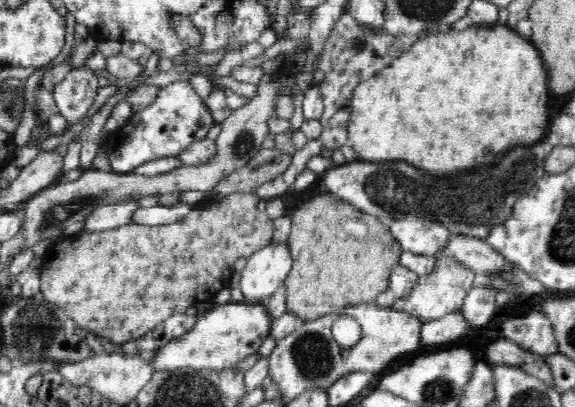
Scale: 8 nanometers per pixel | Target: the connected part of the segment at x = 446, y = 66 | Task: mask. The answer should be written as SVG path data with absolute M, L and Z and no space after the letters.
M505 25L474 26L453 31L426 33L373 78L353 90L348 120L348 143L355 156L365 162L401 160L427 174L449 174L465 168L485 166L513 146L531 146L548 133L547 74L539 52Z

